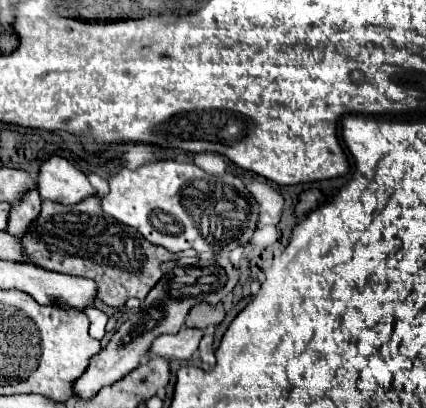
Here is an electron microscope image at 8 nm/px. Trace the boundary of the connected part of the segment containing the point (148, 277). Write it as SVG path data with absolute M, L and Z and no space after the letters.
M89 195L83 203L75 205L43 201L41 215L33 219L27 233L19 237L19 245L23 247L25 259L43 269L93 279L99 287L99 299L111 307L121 307L129 297L143 301L161 277L159 263L183 255L197 255L193 249L171 253L165 247L149 243L135 229L105 215L99 207L99 195Z

